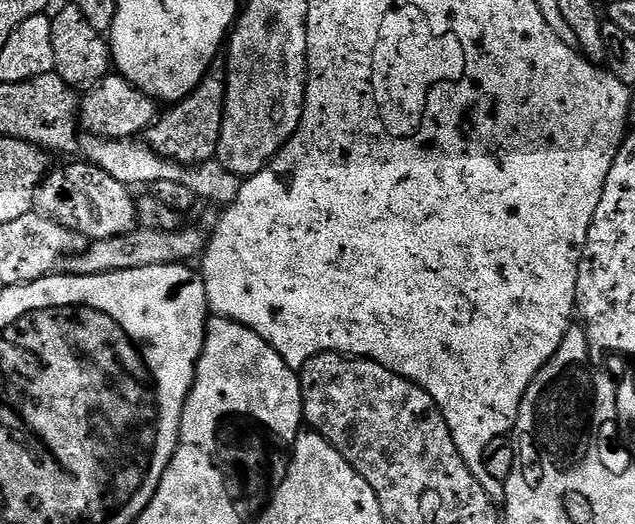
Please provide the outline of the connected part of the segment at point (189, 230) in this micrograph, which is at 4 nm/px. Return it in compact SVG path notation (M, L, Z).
M179 225L173 231L158 231L157 229L145 229L136 226L135 230L124 235L90 240L84 251L65 257L58 263L57 267L65 275L93 277L94 275L104 275L125 269L149 269L153 265L190 264L202 256L208 243L208 236L202 235L195 227Z

